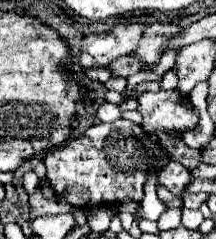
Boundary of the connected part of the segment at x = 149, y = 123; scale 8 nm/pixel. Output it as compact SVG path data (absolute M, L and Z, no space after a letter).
M179 90L143 92L139 96L139 110L147 134L155 134L157 128L193 130L199 122L195 106L187 102Z

